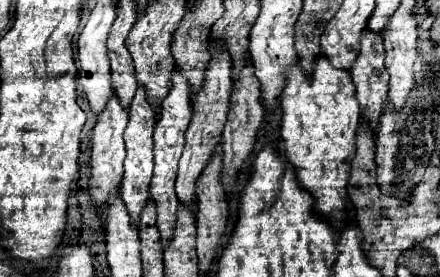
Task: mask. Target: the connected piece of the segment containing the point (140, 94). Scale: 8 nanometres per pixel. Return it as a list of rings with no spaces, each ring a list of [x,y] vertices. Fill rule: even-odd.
[[[138,88],[134,100],[132,100],[132,108],[130,108],[130,120],[124,132],[124,140],[126,140],[126,160],[124,160],[124,180],[122,180],[122,190],[120,196],[124,200],[124,206],[132,218],[132,224],[140,228],[140,212],[142,206],[146,206],[148,198],[150,198],[150,180],[152,180],[152,168],[154,168],[154,140],[152,140],[152,132],[154,132],[154,110],[152,106],[148,106],[146,102],[146,94],[142,88]]]

